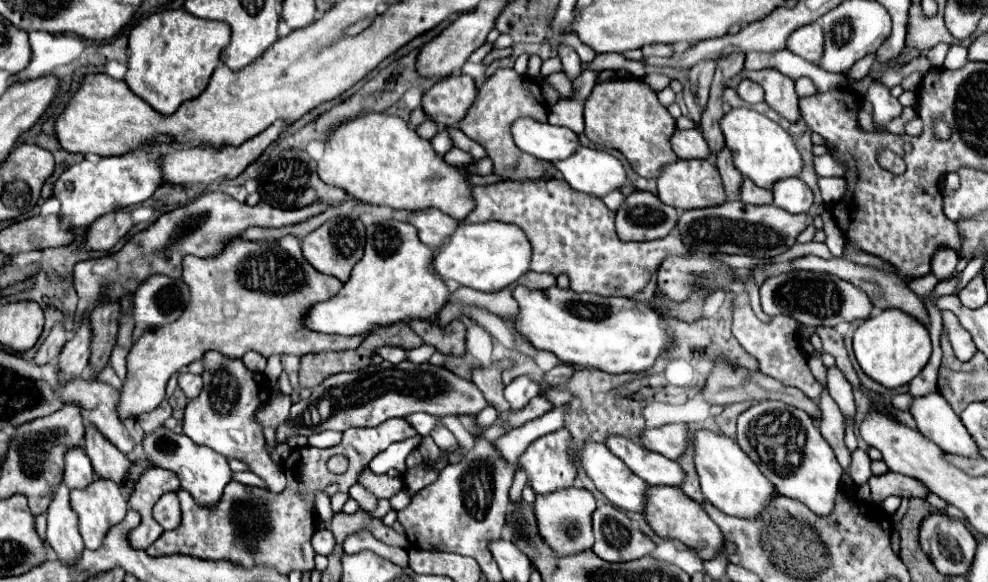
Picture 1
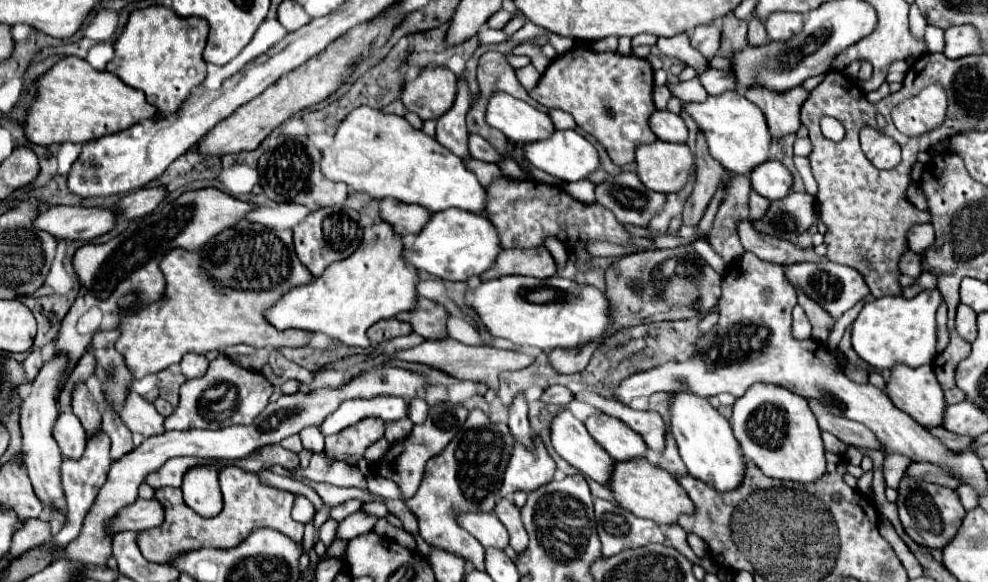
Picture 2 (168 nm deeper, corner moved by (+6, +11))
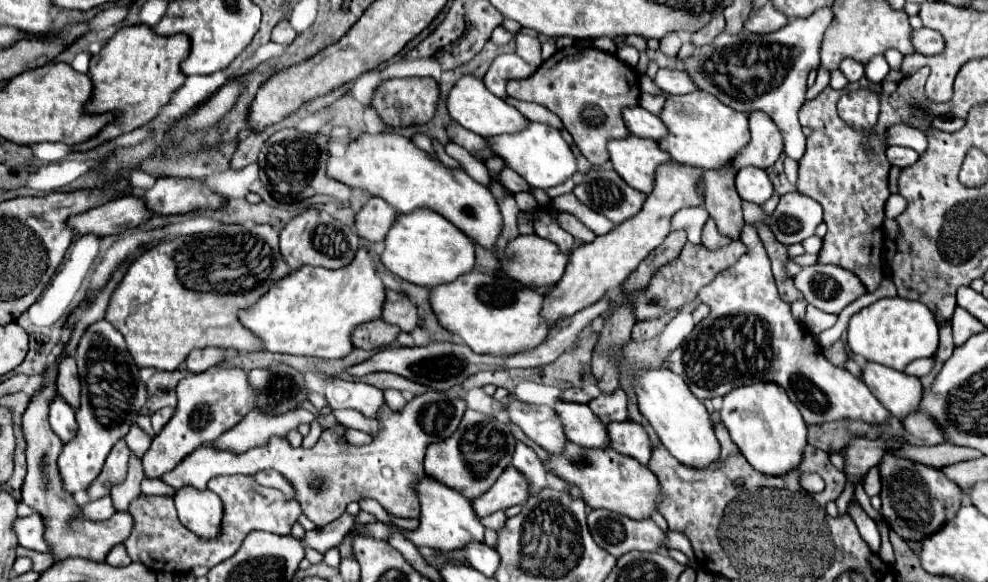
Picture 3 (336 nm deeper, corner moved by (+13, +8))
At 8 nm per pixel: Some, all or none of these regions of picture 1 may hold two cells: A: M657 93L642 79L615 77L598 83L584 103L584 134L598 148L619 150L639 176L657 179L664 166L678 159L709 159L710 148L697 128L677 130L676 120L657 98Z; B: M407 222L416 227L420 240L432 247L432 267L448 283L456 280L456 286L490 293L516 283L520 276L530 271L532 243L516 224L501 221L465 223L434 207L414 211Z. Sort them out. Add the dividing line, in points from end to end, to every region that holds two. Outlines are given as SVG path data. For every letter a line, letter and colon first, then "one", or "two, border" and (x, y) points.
A: two, border (676, 129), (671, 135), (670, 143), (673, 152), (678, 158)
B: two, border (461, 222), (448, 238), (434, 252)

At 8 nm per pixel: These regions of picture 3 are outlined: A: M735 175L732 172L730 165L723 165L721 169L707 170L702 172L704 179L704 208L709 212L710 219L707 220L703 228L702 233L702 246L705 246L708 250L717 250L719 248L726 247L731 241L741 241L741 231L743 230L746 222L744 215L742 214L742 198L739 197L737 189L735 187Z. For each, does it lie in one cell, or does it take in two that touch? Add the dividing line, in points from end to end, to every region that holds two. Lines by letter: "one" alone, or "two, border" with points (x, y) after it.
A: two, border (710, 219), (714, 221), (715, 227), (721, 234), (732, 240)

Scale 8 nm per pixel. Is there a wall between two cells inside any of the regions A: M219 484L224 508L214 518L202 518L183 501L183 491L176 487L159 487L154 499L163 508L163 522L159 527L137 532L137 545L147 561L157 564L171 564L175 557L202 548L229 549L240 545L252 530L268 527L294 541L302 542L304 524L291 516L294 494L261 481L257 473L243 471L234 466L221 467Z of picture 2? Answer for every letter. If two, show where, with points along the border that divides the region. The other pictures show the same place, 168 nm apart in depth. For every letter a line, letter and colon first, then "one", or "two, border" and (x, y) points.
A: one

